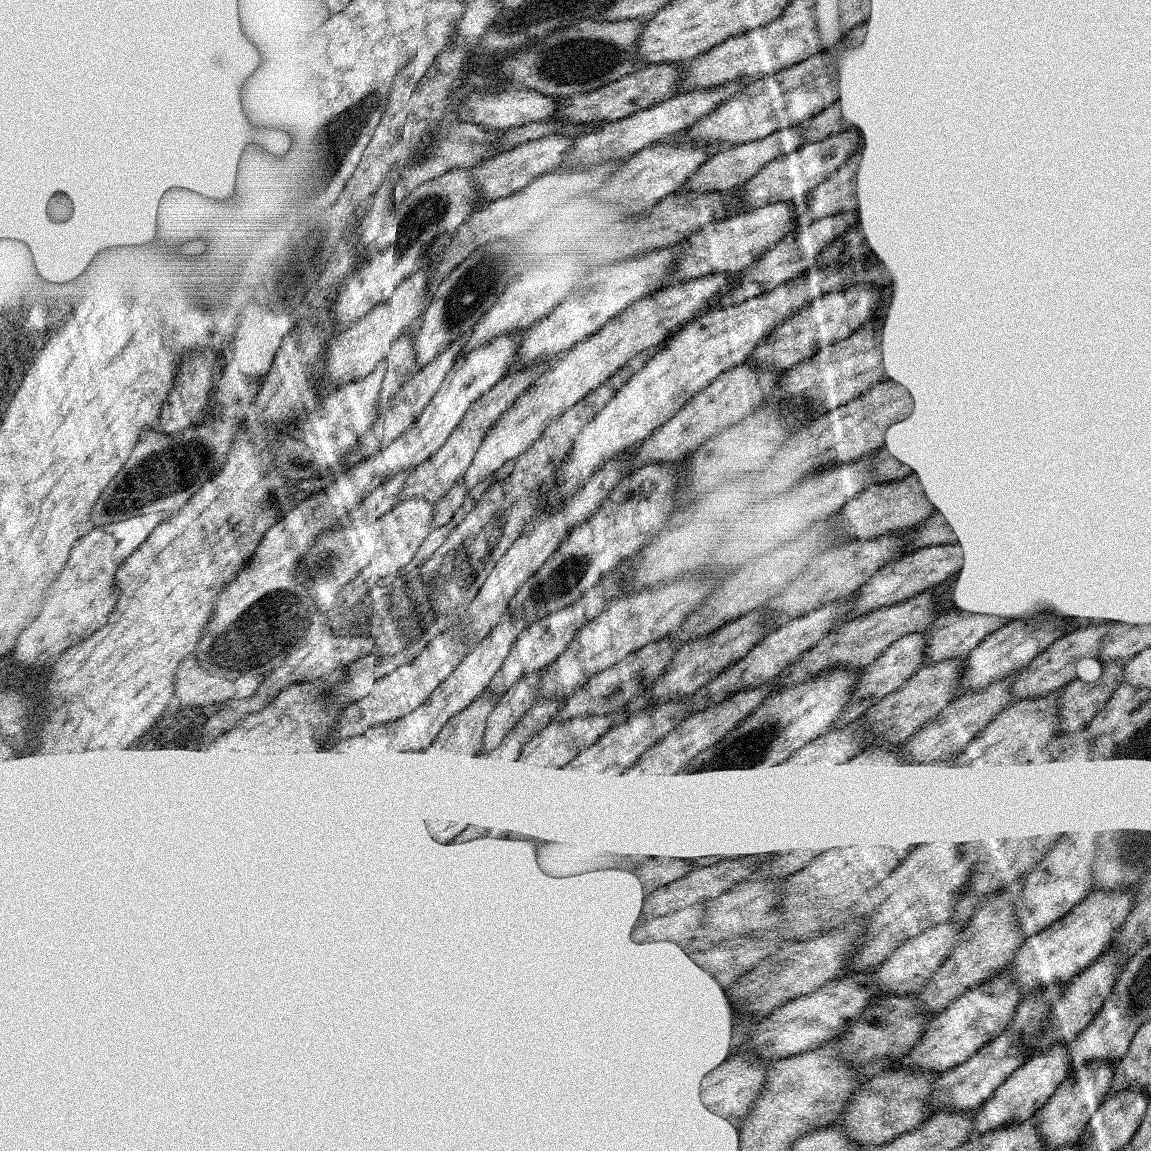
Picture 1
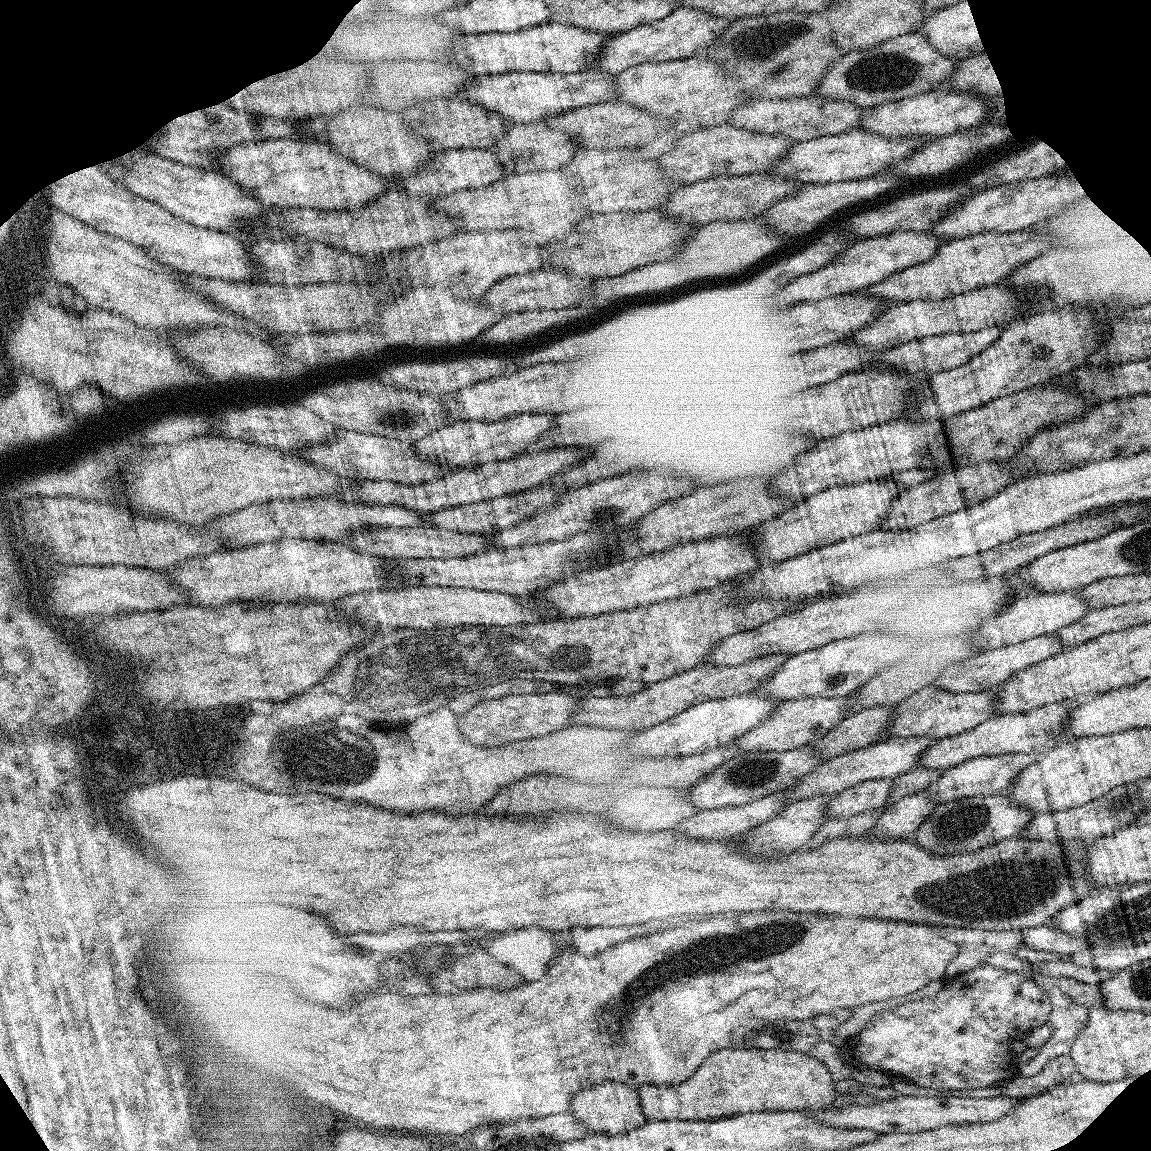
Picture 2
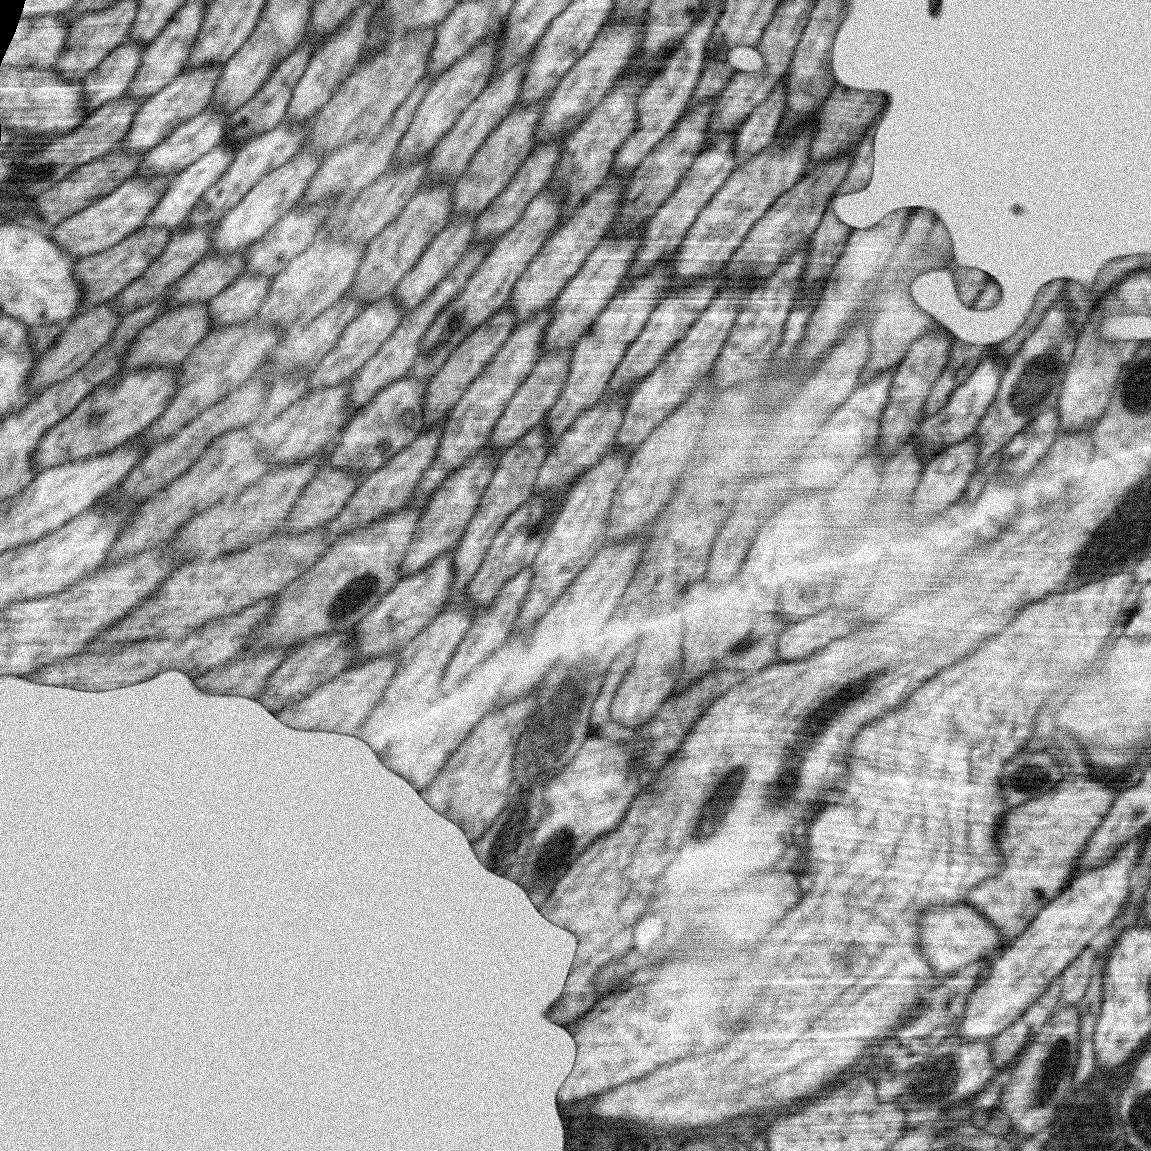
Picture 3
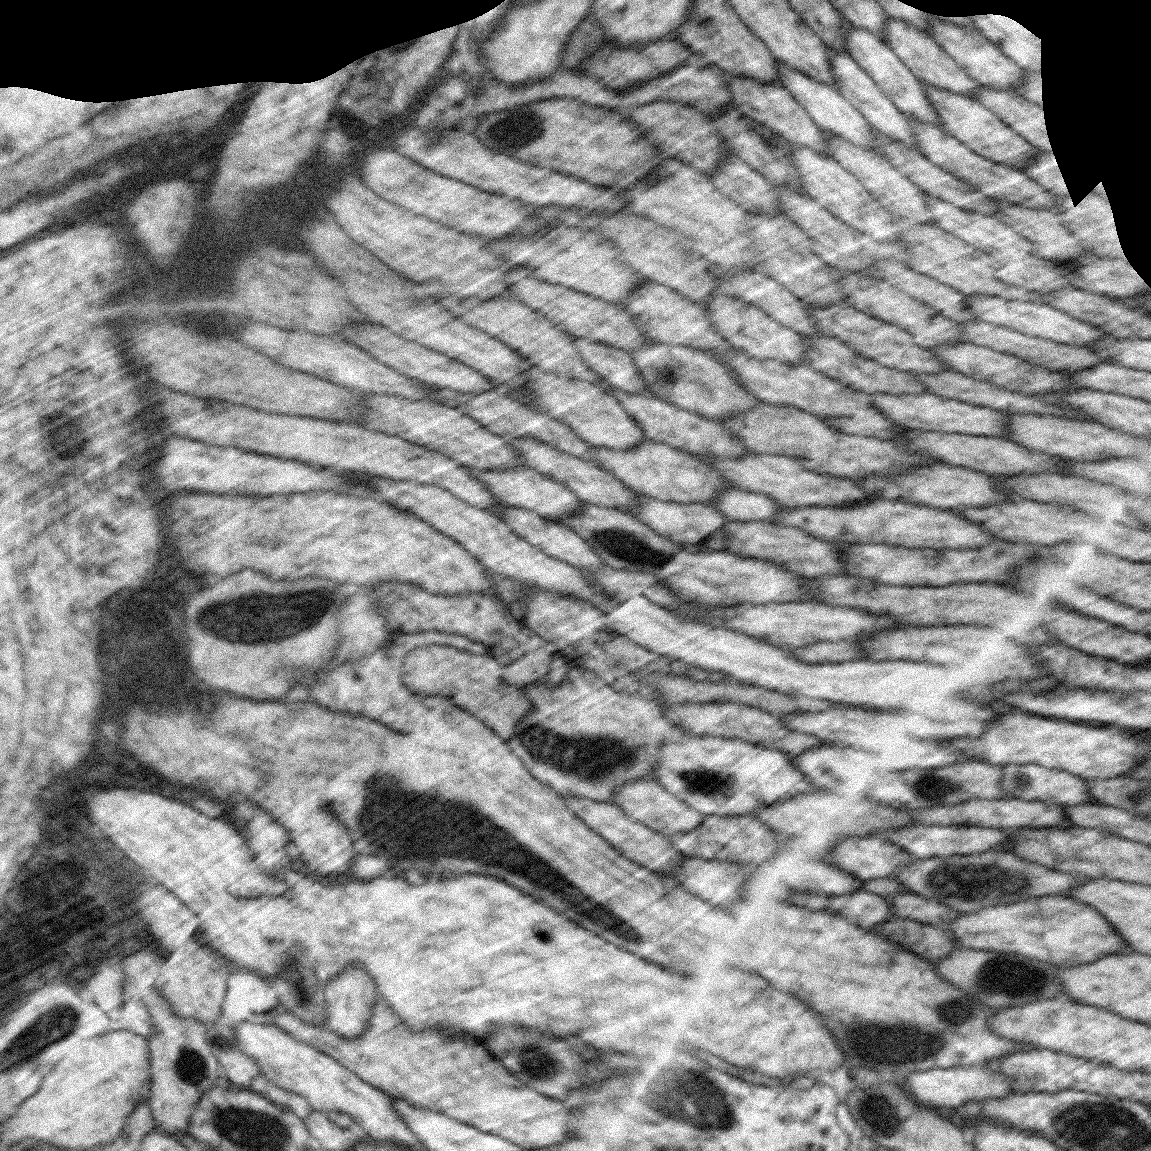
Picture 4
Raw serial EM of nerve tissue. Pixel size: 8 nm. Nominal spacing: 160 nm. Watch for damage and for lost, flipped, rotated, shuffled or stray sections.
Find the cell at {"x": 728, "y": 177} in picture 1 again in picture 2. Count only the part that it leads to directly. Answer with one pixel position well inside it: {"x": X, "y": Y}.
{"x": 988, "y": 671}

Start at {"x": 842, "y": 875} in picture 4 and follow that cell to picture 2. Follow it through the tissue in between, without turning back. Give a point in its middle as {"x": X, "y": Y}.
{"x": 868, "y": 797}

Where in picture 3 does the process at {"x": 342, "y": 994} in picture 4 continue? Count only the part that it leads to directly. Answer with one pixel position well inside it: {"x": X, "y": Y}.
{"x": 952, "y": 938}

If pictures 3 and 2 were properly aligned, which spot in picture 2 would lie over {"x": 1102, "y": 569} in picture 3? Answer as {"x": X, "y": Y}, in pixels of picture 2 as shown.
{"x": 962, "y": 918}

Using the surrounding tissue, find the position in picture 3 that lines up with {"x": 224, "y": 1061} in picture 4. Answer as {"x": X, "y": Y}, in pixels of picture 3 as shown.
{"x": 954, "y": 1101}

